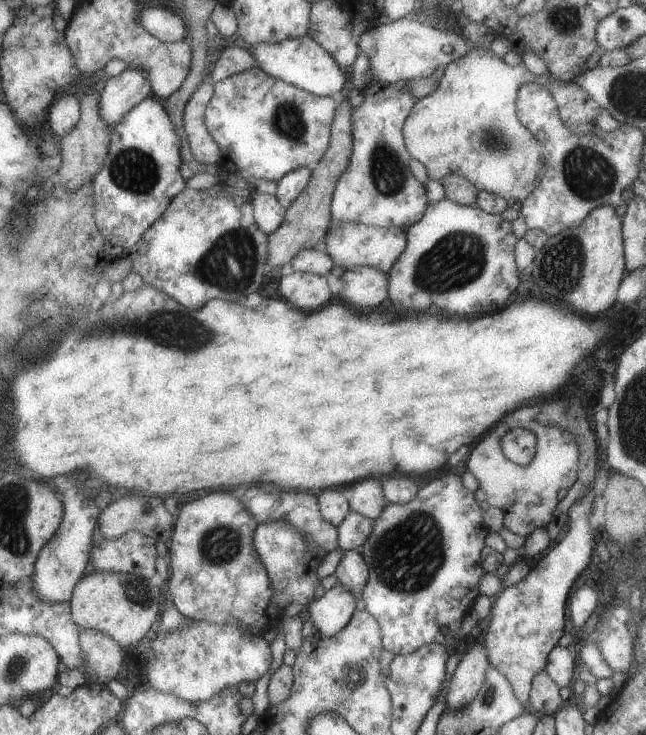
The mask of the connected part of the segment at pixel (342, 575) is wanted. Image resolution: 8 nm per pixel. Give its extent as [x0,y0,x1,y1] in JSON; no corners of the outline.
[335,549,370,609]

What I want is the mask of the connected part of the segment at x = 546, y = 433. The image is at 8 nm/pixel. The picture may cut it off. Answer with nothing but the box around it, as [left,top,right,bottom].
[466,421,578,536]

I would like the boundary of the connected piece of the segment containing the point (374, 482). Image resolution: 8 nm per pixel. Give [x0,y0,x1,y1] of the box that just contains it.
[340,478,387,520]

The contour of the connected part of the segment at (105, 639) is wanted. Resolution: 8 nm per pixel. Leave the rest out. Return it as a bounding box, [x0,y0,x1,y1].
[80,629,125,684]

